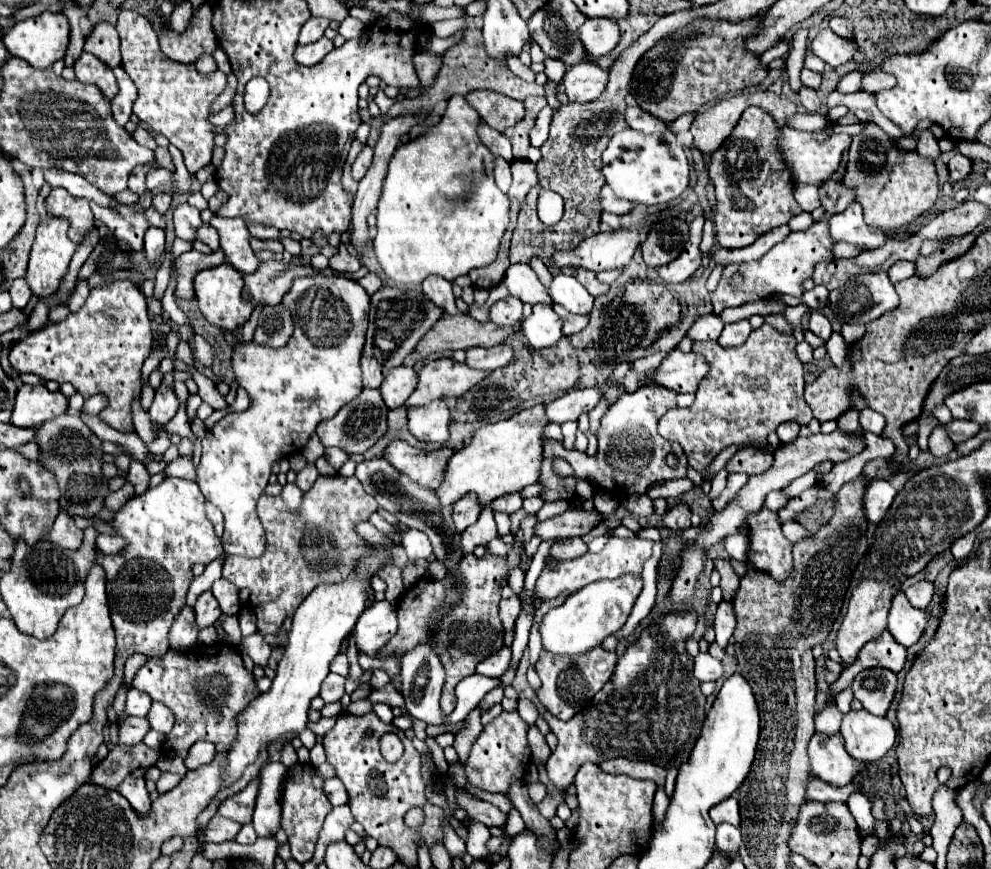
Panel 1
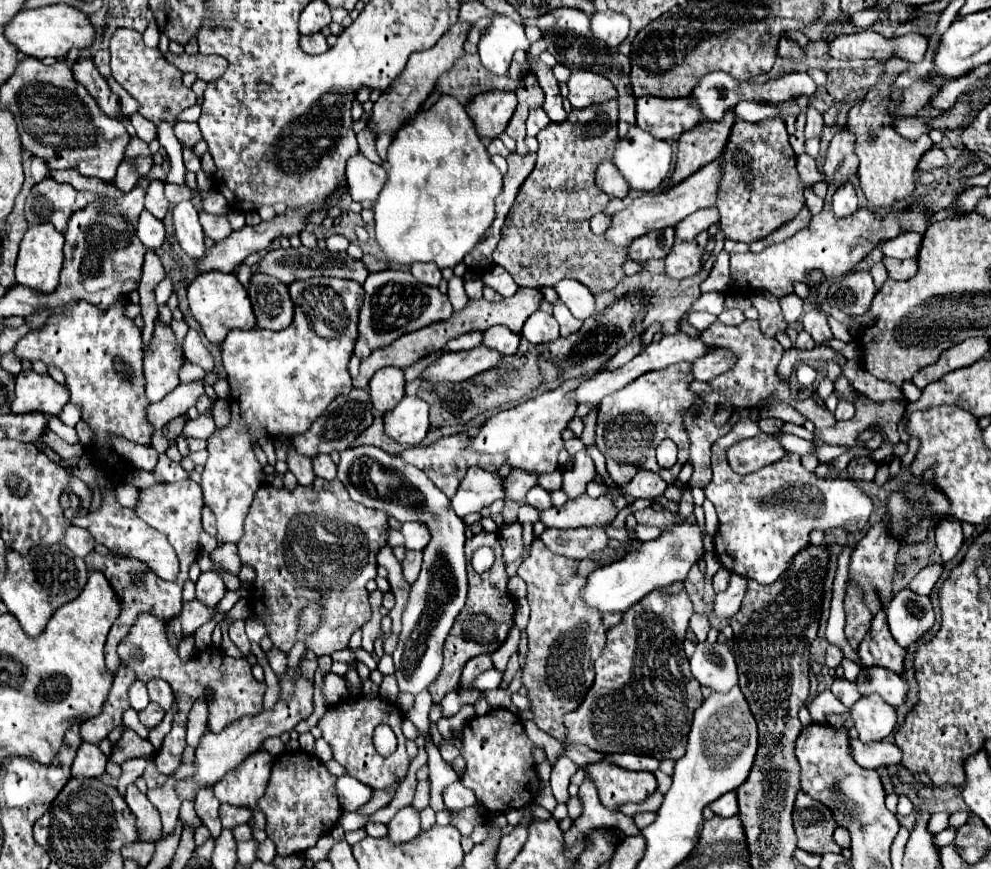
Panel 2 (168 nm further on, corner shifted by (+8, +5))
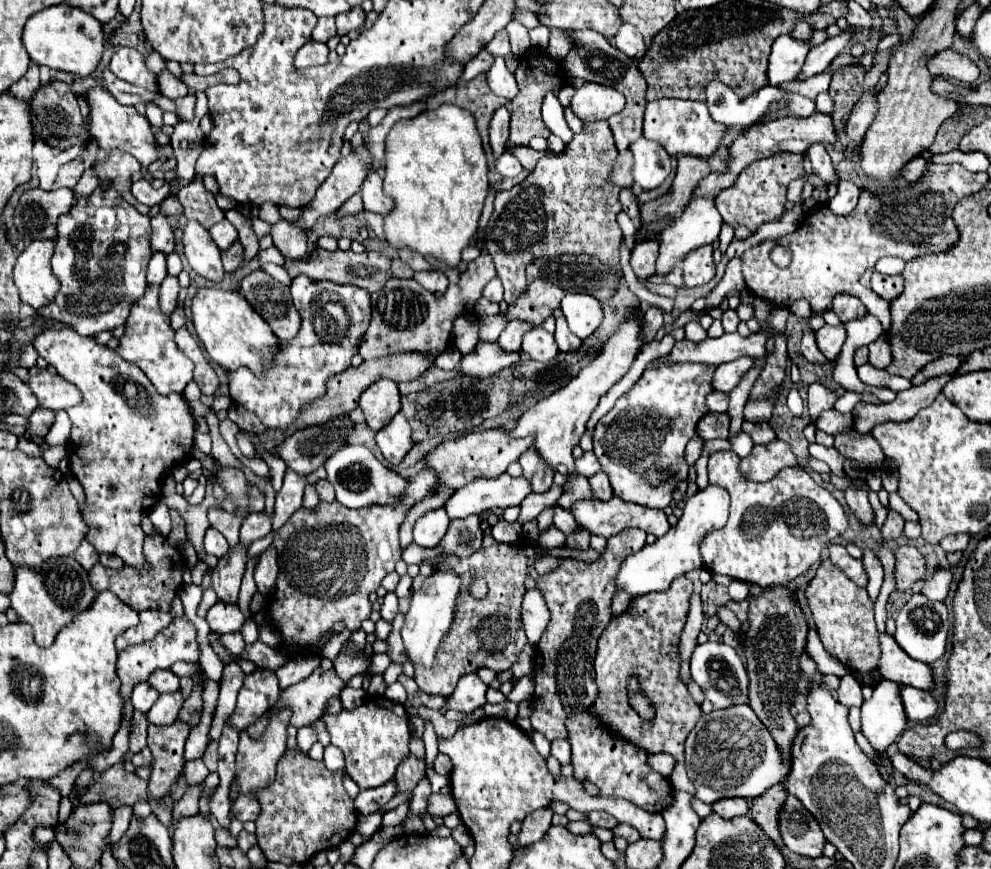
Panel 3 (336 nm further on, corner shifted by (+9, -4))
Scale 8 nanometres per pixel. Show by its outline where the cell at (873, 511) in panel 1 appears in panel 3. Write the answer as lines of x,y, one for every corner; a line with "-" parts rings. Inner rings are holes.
731,450
715,452
709,456
709,484
727,488
731,496
731,512
729,520
721,530
715,530
705,536
701,542
701,556
705,566
715,574
733,576
737,580
757,584
761,588
769,588
775,584
787,584
797,576
805,574
811,564
819,560
821,548
833,538
841,536
849,530
849,518
843,506
835,500
835,496
819,486
803,468
793,466
781,470
769,482
751,482
739,476
739,456

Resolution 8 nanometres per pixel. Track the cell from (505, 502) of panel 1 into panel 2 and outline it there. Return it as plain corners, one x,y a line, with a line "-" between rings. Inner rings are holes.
512,469
512,473
506,477
506,497
514,501
524,501
528,489
538,485
536,473
524,473
524,469

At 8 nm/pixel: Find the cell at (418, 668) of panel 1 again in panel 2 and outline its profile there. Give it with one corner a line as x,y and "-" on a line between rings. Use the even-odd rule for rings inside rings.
362,445
352,447
340,453
338,479
350,493
356,503
362,503
372,509
386,511
390,517
398,521
422,521
428,525
434,539
434,553
424,553
424,563
418,579
410,587
408,605
402,613
402,631
400,643
394,651
396,679
400,691
408,691
412,695
426,689
442,669
442,645
452,629
452,623
466,601
466,559
464,559
464,523
450,507
450,499
436,489
436,485
414,465
402,461
396,455
390,455
378,447
-
374,469
382,469
388,473
388,487
378,489
374,485

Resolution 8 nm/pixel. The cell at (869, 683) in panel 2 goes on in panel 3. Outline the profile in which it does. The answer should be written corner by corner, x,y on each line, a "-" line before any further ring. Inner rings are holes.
901,686
899,694
901,694
901,700
903,700
907,720
911,720
911,722
927,720
937,710
937,702
925,690
917,690
917,688
911,688
911,686

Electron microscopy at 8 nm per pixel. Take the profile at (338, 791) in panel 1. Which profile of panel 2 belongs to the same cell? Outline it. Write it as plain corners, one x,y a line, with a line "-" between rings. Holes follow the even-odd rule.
344,775
344,777
338,777
336,781
336,795
340,799
340,805
346,809
346,811
356,811
358,807
366,805
372,797
372,789
364,783
360,783
358,779
350,777
350,775

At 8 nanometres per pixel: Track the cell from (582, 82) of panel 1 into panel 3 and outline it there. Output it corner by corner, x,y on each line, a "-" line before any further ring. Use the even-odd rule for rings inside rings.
585,82
581,88
575,90
575,96
571,98
571,110
583,124
609,118
621,112
623,106
625,106
623,94
595,82

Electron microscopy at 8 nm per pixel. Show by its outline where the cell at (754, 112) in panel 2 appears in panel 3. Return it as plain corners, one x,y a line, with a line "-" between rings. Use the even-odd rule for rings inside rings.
655,100
649,102
645,108
645,120
643,120
643,136
647,140
659,142
667,154
693,154
693,156
711,156
719,148
719,142
725,138
727,126
717,124
709,112
705,102
697,100

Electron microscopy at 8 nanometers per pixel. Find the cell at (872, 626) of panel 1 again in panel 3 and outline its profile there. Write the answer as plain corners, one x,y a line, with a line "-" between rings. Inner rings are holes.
889,510
889,516
887,516
887,520
885,520
883,528
881,528
881,536
883,536
883,540
885,540
885,542
889,542
889,540
897,540
897,538
903,534
903,524
905,524
905,520
903,520
897,512

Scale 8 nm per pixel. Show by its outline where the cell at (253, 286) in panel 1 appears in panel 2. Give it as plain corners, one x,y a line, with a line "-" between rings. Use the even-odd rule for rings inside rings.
288,247
288,249
274,249
274,251
268,251
264,255
264,261
256,267
256,271
260,273
268,273
272,277
280,277
280,281
284,281
286,285
290,285
292,281
298,281
298,279
310,279
310,277
342,277
342,279
354,279
358,283
364,283
366,277
370,275
370,271
366,269
364,261
362,259
354,259
350,257
346,251
342,253
334,253
334,251
328,251
328,249
306,249
306,247

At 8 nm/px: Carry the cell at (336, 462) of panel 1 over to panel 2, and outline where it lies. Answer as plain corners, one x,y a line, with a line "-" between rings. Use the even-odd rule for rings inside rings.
316,455
316,457
312,459
312,465
314,465
316,477
322,477
322,479
326,479
326,481
330,481
330,479
336,477
336,465
332,463
330,455

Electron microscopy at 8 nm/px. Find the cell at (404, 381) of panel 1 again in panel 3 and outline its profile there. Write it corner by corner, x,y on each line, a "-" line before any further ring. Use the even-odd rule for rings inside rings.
379,380
371,384
359,400
359,408
365,414
365,422
371,430
381,430
391,422
391,418
401,410
399,402
399,388
395,382

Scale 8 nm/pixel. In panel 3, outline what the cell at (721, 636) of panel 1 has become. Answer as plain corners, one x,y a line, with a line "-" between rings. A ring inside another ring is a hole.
733,580
733,582
729,584
729,596
731,596
731,600
735,600
735,602
747,600
747,596
749,596
749,586
747,586
745,582
741,582
741,580

